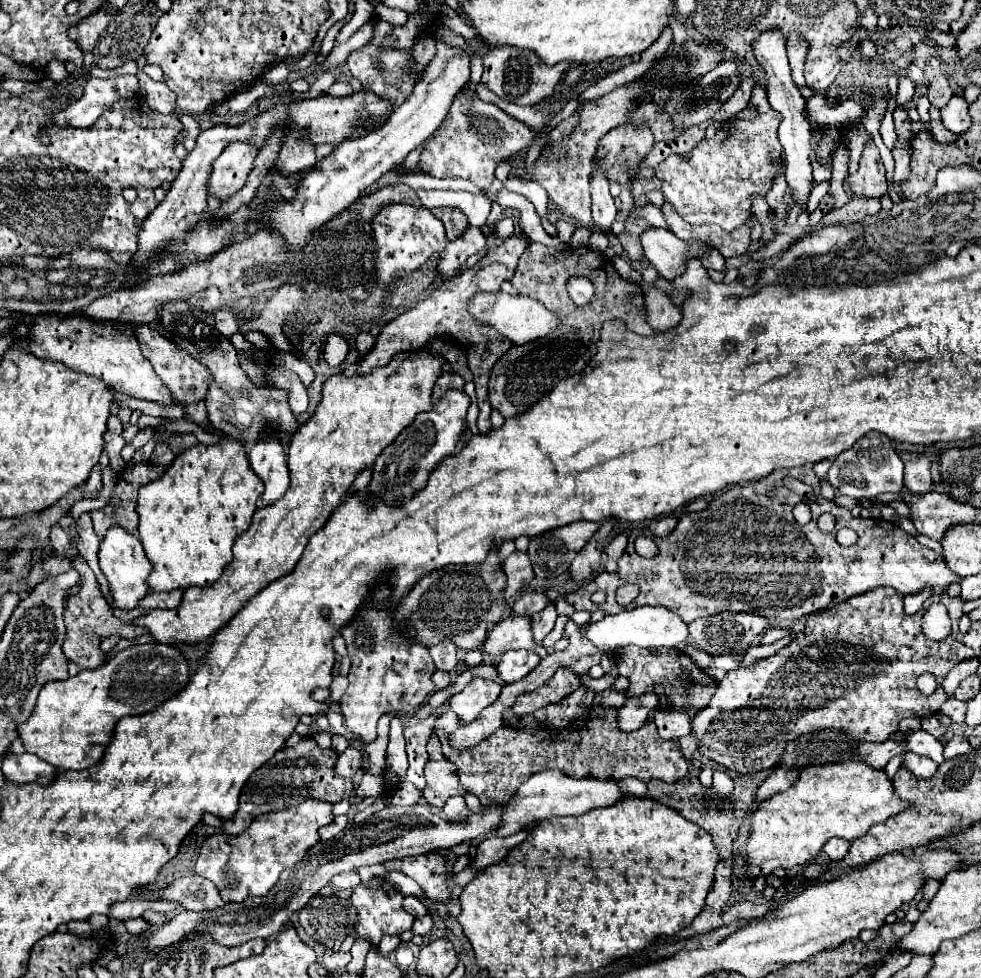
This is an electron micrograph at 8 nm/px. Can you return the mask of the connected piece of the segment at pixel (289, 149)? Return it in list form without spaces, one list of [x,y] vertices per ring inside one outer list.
[[[296,130],[284,142],[284,150],[280,150],[280,156],[276,160],[276,166],[280,168],[280,174],[288,176],[300,170],[308,170],[316,164],[316,146],[304,140],[306,130]]]

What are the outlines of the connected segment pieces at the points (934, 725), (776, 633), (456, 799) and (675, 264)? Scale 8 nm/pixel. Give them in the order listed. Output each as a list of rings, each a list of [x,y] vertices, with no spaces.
[[[934,715],[923,717],[921,719],[921,728],[932,734],[940,742],[943,741],[946,727],[941,725]]]
[[[773,628],[768,631],[766,631],[760,641],[760,645],[770,645],[782,638],[784,638],[787,635],[787,631],[785,629],[778,629],[778,628]]]
[[[450,796],[442,810],[444,810],[446,820],[452,822],[452,824],[462,824],[470,816],[470,810],[468,810],[468,806],[464,802],[464,796]]]
[[[662,228],[646,230],[640,240],[644,246],[646,260],[668,282],[686,272],[688,260],[700,258],[704,256],[704,252],[708,252],[708,246],[704,242],[700,248],[700,240],[680,240],[672,232]]]

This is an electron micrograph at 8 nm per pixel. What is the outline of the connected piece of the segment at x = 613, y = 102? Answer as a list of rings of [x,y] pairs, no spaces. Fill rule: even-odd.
[[[622,86],[598,100],[584,104],[584,108],[578,108],[580,120],[570,136],[566,136],[558,142],[546,144],[530,170],[524,166],[524,160],[520,160],[520,164],[518,164],[518,158],[514,158],[510,174],[516,178],[522,178],[522,180],[538,182],[540,186],[544,186],[550,200],[556,204],[556,208],[564,216],[572,216],[578,222],[582,222],[584,226],[594,228],[592,214],[590,214],[590,174],[594,168],[592,158],[594,158],[594,152],[598,146],[598,140],[608,130],[624,124],[624,114],[628,114],[628,106],[632,106],[630,98],[636,98],[636,94],[640,94],[640,86]]]

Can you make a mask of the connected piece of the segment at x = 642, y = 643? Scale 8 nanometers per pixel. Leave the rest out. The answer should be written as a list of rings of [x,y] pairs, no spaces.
[[[642,606],[633,610],[623,610],[614,616],[604,616],[602,624],[600,622],[586,624],[584,630],[586,630],[586,638],[606,654],[624,648],[628,644],[640,648],[662,648],[662,646],[674,648],[688,640],[688,624],[678,614],[662,606]]]

